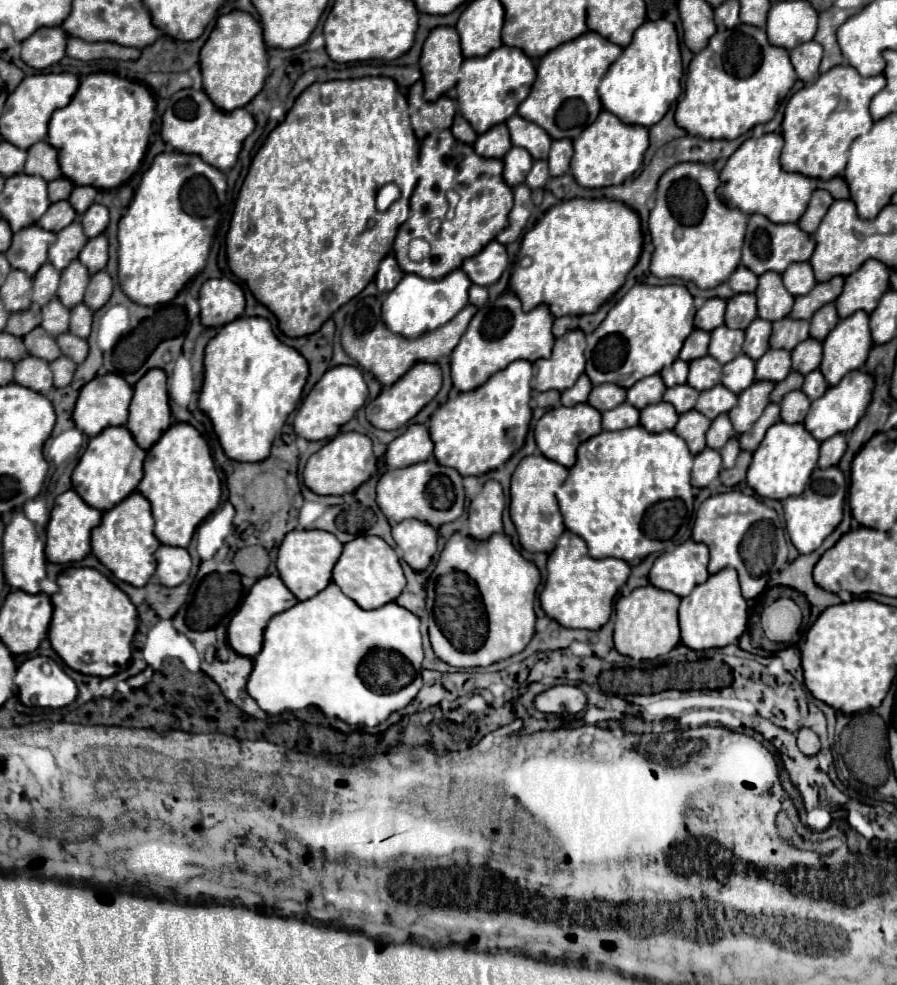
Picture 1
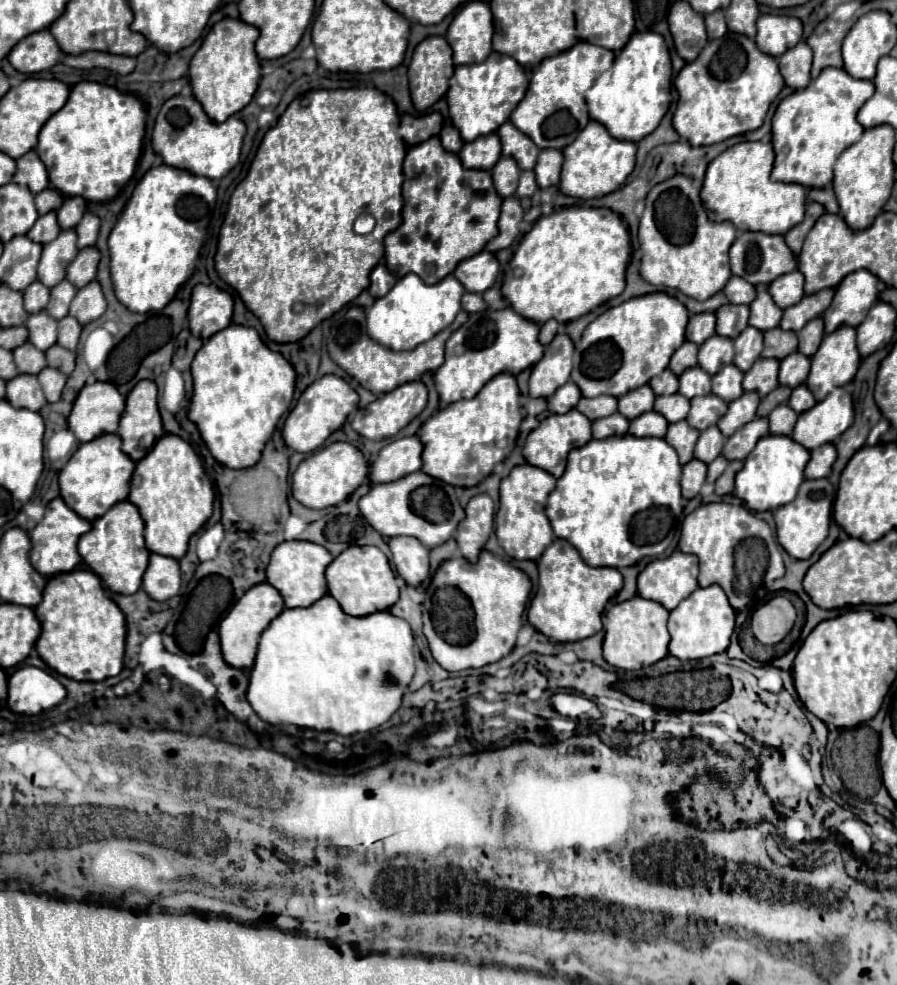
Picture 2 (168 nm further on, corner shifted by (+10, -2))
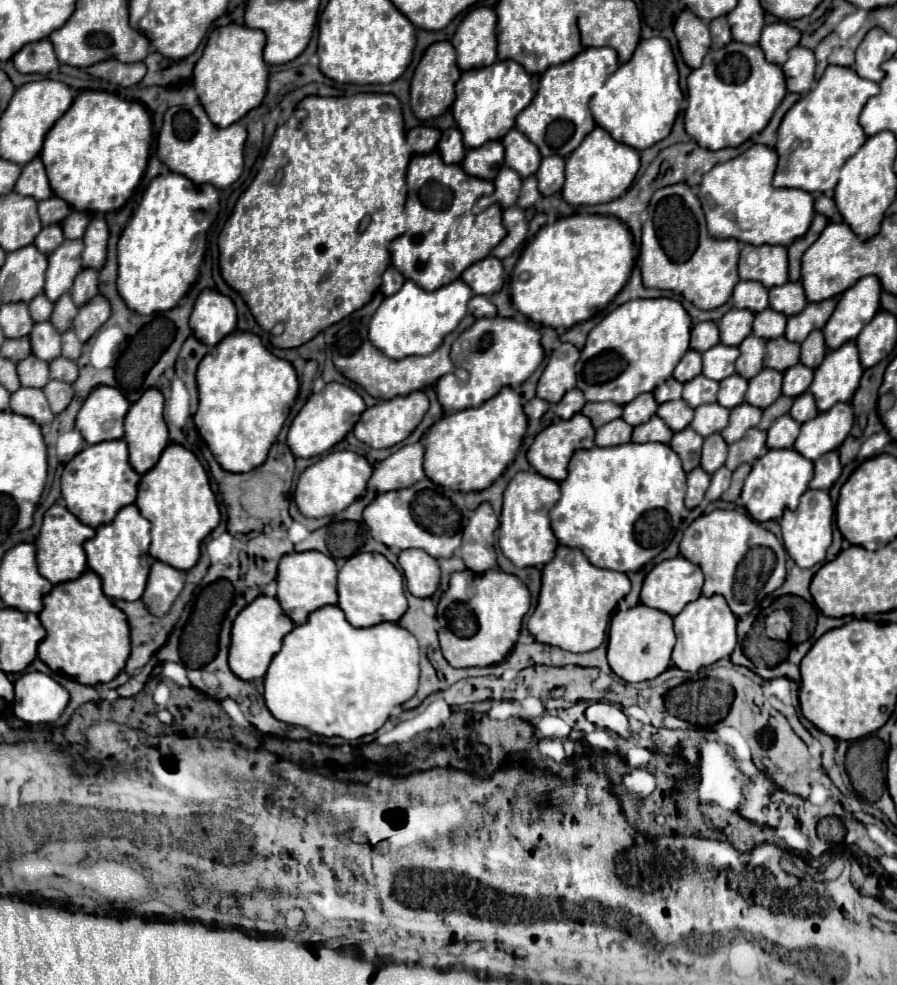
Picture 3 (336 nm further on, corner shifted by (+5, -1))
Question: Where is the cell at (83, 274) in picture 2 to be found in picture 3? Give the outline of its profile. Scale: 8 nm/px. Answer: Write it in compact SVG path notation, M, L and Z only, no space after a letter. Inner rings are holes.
M82 269L76 275L74 287L70 293L72 293L72 299L78 307L84 305L86 301L90 301L98 293L98 271L96 269Z

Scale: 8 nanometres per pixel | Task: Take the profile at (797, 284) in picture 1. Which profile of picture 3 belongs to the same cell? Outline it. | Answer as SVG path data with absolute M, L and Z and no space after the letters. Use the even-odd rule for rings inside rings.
M788 281L786 285L778 285L770 289L770 307L784 315L800 313L806 307L806 295L800 281Z

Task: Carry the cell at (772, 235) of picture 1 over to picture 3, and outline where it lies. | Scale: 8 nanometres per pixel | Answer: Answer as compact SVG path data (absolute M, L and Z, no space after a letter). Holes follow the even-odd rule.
M744 245L738 263L740 279L760 281L764 287L788 281L788 257L782 245Z

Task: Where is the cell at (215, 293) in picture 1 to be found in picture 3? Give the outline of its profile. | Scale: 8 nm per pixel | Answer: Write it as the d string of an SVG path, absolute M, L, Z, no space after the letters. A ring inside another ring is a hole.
M204 289L190 315L194 337L208 347L214 347L222 337L236 329L236 307L230 297L216 289Z

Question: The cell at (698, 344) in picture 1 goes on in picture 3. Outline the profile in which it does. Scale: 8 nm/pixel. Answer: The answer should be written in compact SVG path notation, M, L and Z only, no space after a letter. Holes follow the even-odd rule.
M688 349L674 369L674 379L678 379L680 383L686 383L700 373L702 373L702 355L694 349Z

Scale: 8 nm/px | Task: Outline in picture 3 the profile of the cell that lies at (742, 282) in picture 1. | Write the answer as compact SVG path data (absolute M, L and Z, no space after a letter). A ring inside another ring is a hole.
M740 281L734 287L732 301L738 309L750 309L752 313L758 313L768 307L768 289L758 281Z

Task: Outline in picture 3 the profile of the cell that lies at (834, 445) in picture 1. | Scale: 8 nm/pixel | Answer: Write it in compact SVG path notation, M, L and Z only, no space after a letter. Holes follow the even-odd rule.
M834 449L834 453L826 453L818 461L814 461L814 479L810 481L810 489L830 489L840 473L842 465L838 459L838 451Z

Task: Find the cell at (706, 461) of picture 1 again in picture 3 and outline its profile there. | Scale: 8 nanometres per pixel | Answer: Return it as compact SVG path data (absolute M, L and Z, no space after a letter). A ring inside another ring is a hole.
M698 467L688 473L688 491L686 491L686 507L694 509L704 499L704 493L710 485L710 475Z

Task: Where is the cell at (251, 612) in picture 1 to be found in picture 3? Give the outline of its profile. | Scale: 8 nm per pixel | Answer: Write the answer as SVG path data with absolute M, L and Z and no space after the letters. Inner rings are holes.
M268 595L256 597L250 605L246 605L246 609L242 609L238 613L238 617L234 619L234 625L232 625L230 655L228 655L232 673L244 681L264 677L270 659L280 651L282 639L286 633L292 631L292 627L294 627L294 621L290 621L290 617L286 617L286 613L280 607L280 601L276 597L268 597Z

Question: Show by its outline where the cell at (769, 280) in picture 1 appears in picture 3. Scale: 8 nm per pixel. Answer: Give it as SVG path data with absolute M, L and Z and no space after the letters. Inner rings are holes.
M766 307L762 313L756 313L754 317L754 335L762 339L774 339L784 335L786 329L786 315L778 313L770 307Z

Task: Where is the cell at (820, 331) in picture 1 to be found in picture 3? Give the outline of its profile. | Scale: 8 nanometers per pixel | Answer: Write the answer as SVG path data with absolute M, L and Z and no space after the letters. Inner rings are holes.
M816 329L802 341L802 353L800 353L800 363L804 363L810 369L816 369L822 363L822 357L826 355L826 343L824 335Z

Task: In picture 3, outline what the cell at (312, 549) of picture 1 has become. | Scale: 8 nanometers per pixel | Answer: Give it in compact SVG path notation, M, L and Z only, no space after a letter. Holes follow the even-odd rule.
M306 551L306 553L286 553L278 565L278 601L286 615L298 625L304 623L306 617L324 607L324 605L334 605L338 603L338 593L336 593L336 575L338 567L332 557L326 557L324 553L318 551Z

